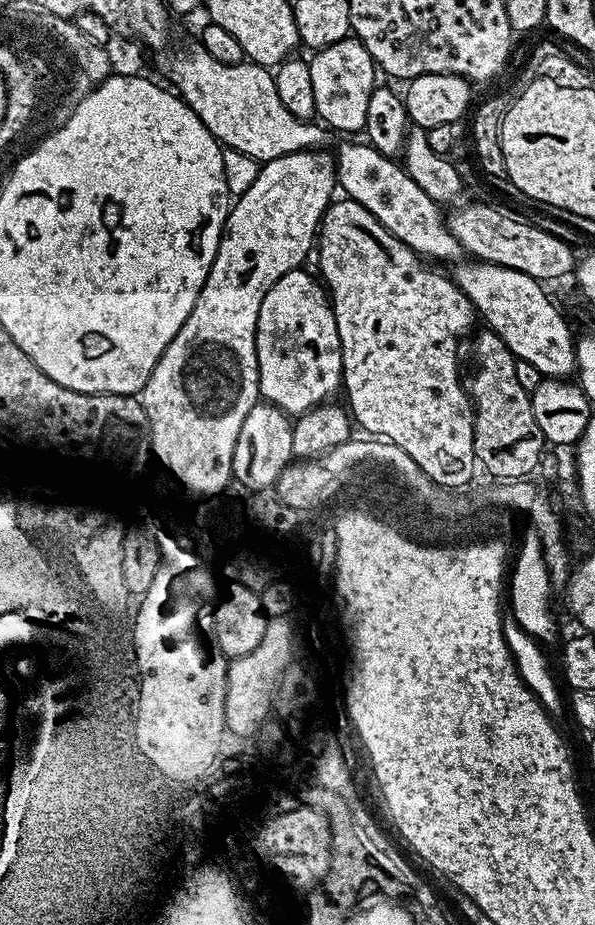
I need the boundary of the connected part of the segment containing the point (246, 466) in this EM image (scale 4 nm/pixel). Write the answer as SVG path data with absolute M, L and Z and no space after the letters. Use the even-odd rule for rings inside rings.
M258 402L246 414L242 430L238 430L238 442L232 455L232 475L235 483L248 488L268 488L277 483L280 474L293 461L292 425L289 413L269 402Z

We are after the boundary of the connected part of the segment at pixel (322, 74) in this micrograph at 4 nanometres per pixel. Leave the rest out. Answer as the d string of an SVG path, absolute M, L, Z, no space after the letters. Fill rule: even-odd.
M349 38L321 48L313 56L316 57L311 57L308 69L310 82L314 86L316 116L329 129L332 127L340 132L363 133L370 94L378 87L378 69L372 61L372 55L361 40Z

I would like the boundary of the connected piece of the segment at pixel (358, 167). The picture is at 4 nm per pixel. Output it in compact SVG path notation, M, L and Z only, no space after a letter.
M361 142L341 146L340 160L338 156L336 164L336 182L339 191L347 199L358 202L363 208L370 210L370 214L374 214L374 218L378 218L378 222L382 222L382 226L386 226L386 230L394 234L394 238L398 238L407 248L414 250L417 256L434 256L438 260L455 261L461 255L460 243L448 228L448 221L441 205L432 201L430 195L414 182L403 163L397 162L393 157L382 155L371 144Z

